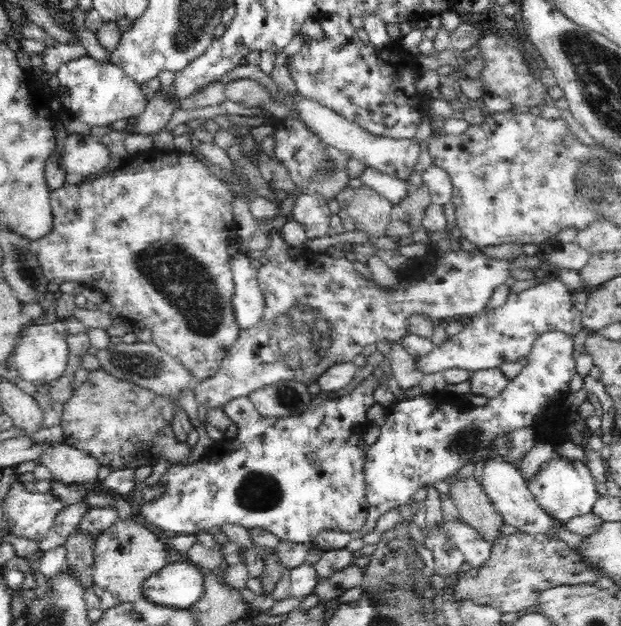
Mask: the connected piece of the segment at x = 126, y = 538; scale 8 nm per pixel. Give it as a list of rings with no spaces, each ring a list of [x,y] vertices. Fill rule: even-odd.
[[[137,516],[120,520],[95,537],[93,549],[94,586],[109,592],[119,603],[136,602],[141,599],[144,580],[158,573],[168,564],[168,551],[158,531],[146,528]]]

